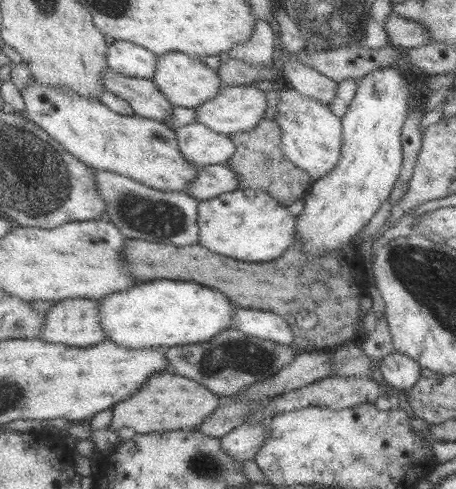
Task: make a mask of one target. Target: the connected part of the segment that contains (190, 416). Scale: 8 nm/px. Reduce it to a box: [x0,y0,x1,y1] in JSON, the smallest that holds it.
[110,371,218,434]

